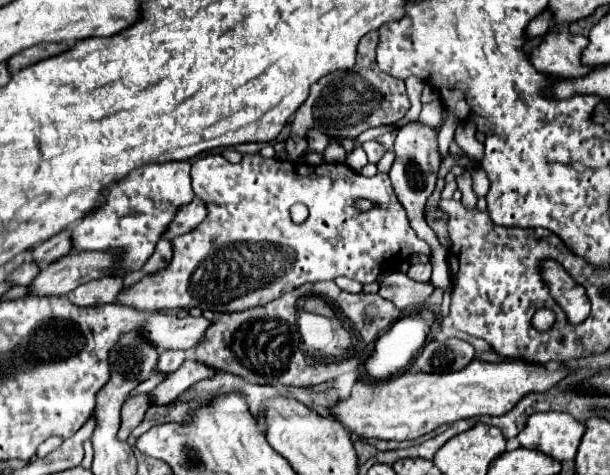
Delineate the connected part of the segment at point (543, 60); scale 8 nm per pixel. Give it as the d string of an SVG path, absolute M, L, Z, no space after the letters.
M569 30L559 34L545 34L541 44L531 50L529 60L537 72L545 72L545 76L553 78L571 78L583 76L593 68L581 66L581 50L589 44L585 36L575 36Z

